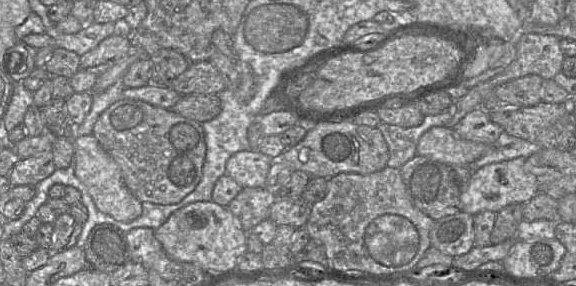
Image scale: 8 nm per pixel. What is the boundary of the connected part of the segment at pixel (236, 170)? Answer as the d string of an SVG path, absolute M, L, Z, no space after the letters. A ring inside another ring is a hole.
M258 150L233 154L226 163L226 174L242 188L264 187L273 159Z

